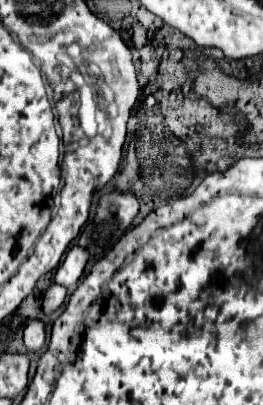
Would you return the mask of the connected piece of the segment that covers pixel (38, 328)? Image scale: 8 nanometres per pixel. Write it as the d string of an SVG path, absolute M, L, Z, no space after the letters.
M33 320L27 328L25 328L25 346L27 346L27 352L35 354L43 348L45 344L45 324L41 320Z

